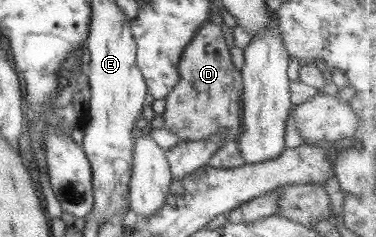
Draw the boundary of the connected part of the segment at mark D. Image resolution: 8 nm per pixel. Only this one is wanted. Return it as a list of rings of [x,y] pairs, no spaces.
[[[205,20],[183,48],[177,62],[179,79],[165,96],[163,129],[175,134],[179,141],[195,143],[204,138],[220,136],[221,146],[233,141],[239,128],[239,96],[242,96],[240,72],[233,67],[229,51],[218,24]]]

